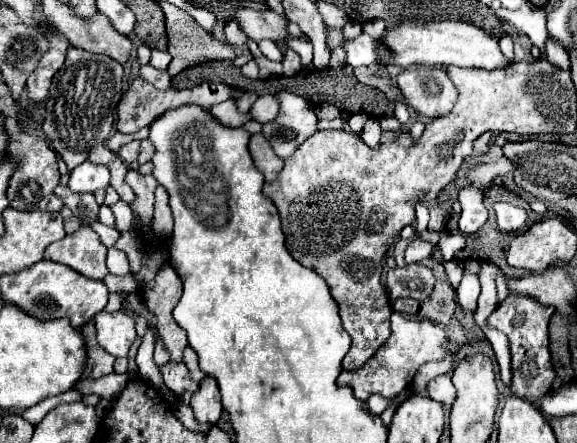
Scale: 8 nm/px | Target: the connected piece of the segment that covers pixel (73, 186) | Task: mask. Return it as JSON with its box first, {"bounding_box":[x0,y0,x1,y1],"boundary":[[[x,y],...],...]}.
{"bounding_box":[69,160,111,194],"boundary":[[[85,160],[77,168],[73,168],[73,172],[69,176],[69,190],[77,192],[77,194],[95,192],[99,188],[107,188],[109,178],[111,178],[109,168],[95,166],[95,164],[89,164],[89,160]]]}

